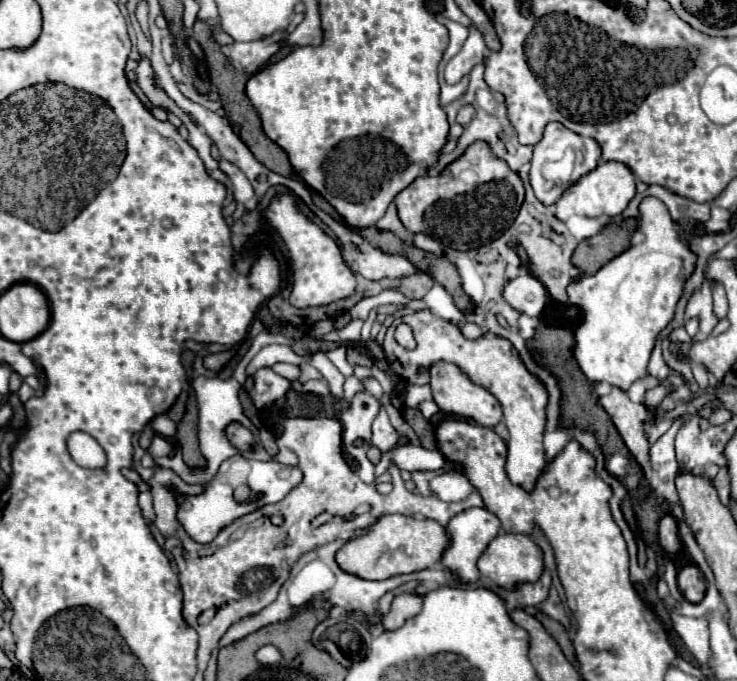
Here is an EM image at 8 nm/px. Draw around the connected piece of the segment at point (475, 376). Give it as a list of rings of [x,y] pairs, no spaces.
[[[417,311],[411,315],[401,317],[403,323],[407,323],[413,329],[417,347],[413,351],[403,349],[397,345],[393,339],[393,331],[399,325],[399,319],[393,321],[393,325],[387,329],[385,341],[383,341],[383,351],[385,357],[393,369],[395,375],[399,375],[405,383],[413,385],[423,385],[427,383],[427,373],[419,375],[417,367],[429,369],[437,361],[447,361],[457,365],[473,383],[485,387],[499,403],[503,409],[503,421],[509,431],[509,441],[507,441],[507,477],[523,487],[525,491],[531,491],[535,487],[535,481],[541,477],[545,471],[545,451],[543,451],[543,429],[545,429],[545,405],[547,405],[547,391],[537,381],[521,363],[519,355],[513,351],[511,343],[507,339],[495,337],[495,335],[485,335],[481,339],[469,341],[463,337],[457,325],[451,325],[449,321],[443,321],[435,317],[431,311]]]

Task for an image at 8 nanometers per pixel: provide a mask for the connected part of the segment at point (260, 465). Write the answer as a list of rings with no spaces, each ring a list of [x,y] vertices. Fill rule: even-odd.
[[[233,455],[219,465],[219,471],[205,485],[203,493],[177,497],[177,521],[193,541],[209,543],[225,525],[231,525],[235,519],[253,513],[253,509],[281,501],[293,487],[301,483],[301,479],[303,473],[297,467],[283,465],[275,459],[255,461],[243,455]]]

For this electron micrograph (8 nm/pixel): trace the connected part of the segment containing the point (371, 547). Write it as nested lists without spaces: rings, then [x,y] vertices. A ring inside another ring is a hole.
[[[385,515],[379,517],[367,533],[349,539],[337,553],[335,561],[345,573],[367,581],[383,581],[395,575],[413,573],[435,567],[443,551],[449,545],[447,531],[433,519],[415,519],[407,515]]]

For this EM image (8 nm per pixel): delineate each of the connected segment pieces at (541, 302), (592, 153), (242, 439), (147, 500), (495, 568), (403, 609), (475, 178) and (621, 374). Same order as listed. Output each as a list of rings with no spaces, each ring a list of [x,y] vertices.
[[[525,273],[507,281],[507,285],[503,287],[503,299],[519,313],[527,313],[535,317],[545,307],[547,291],[533,275]]]
[[[557,121],[549,123],[545,127],[543,139],[533,147],[529,183],[535,191],[535,197],[543,205],[553,205],[567,187],[571,187],[577,179],[581,179],[585,173],[597,167],[599,157],[601,157],[601,147],[597,145],[595,139],[583,139]]]
[[[239,423],[229,425],[229,427],[227,427],[227,435],[229,435],[229,439],[231,439],[231,441],[241,449],[241,451],[251,449],[253,437],[251,437],[251,433],[249,433],[243,425],[239,425]]]
[[[143,491],[143,493],[139,495],[139,505],[141,505],[141,509],[143,509],[145,519],[147,519],[147,521],[153,521],[153,497],[151,497],[149,491]]]
[[[501,533],[487,545],[487,549],[483,551],[483,555],[477,561],[477,567],[479,567],[481,575],[489,577],[499,587],[513,589],[513,585],[521,585],[521,581],[533,583],[533,581],[537,581],[541,577],[541,573],[543,573],[543,557],[541,557],[541,549],[533,543],[533,539],[529,535]]]
[[[415,593],[397,595],[393,599],[391,611],[383,617],[383,629],[385,631],[399,629],[409,617],[415,617],[421,611],[421,605],[423,605],[423,599],[419,595],[415,595]]]
[[[473,143],[465,155],[439,177],[419,177],[395,197],[399,221],[411,233],[423,233],[451,249],[469,251],[489,245],[515,221],[525,189],[505,161],[493,157],[485,143]]]
[[[645,197],[639,205],[639,225],[643,231],[641,243],[631,245],[625,253],[611,259],[595,275],[585,275],[567,287],[569,303],[579,305],[585,311],[581,325],[573,331],[575,335],[573,357],[579,369],[591,383],[605,381],[621,391],[627,391],[637,379],[647,375],[647,363],[649,363],[655,339],[673,319],[675,305],[683,293],[683,283],[695,267],[695,255],[679,239],[675,223],[667,207],[663,205],[663,201],[659,201],[657,197]]]

